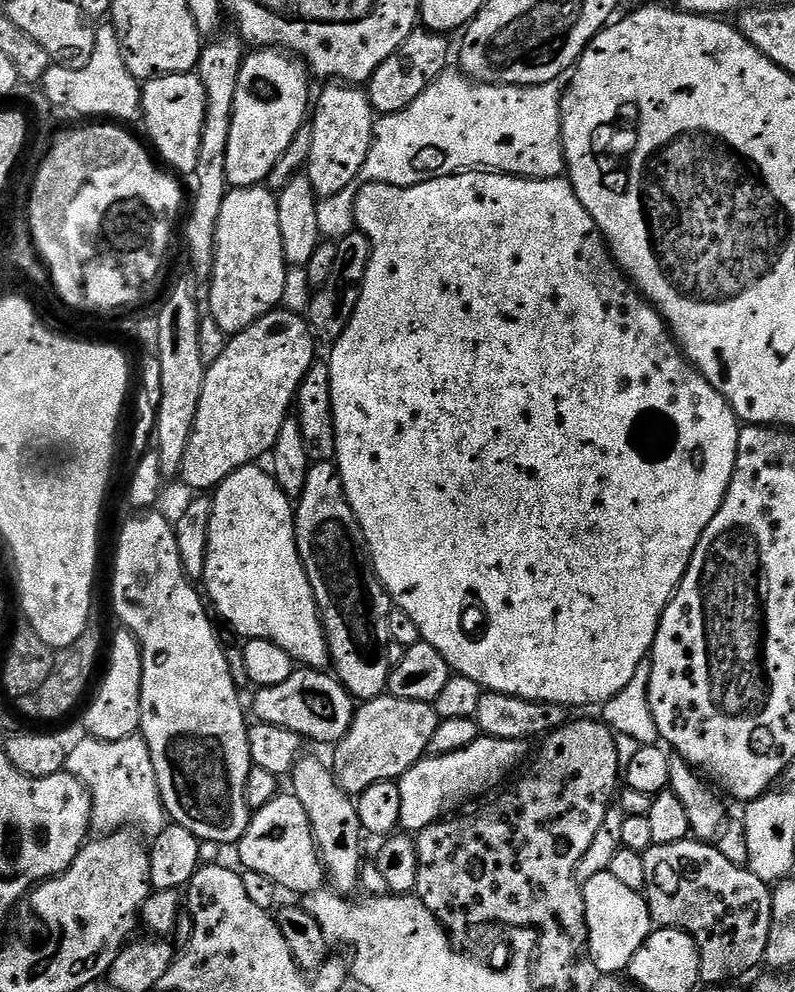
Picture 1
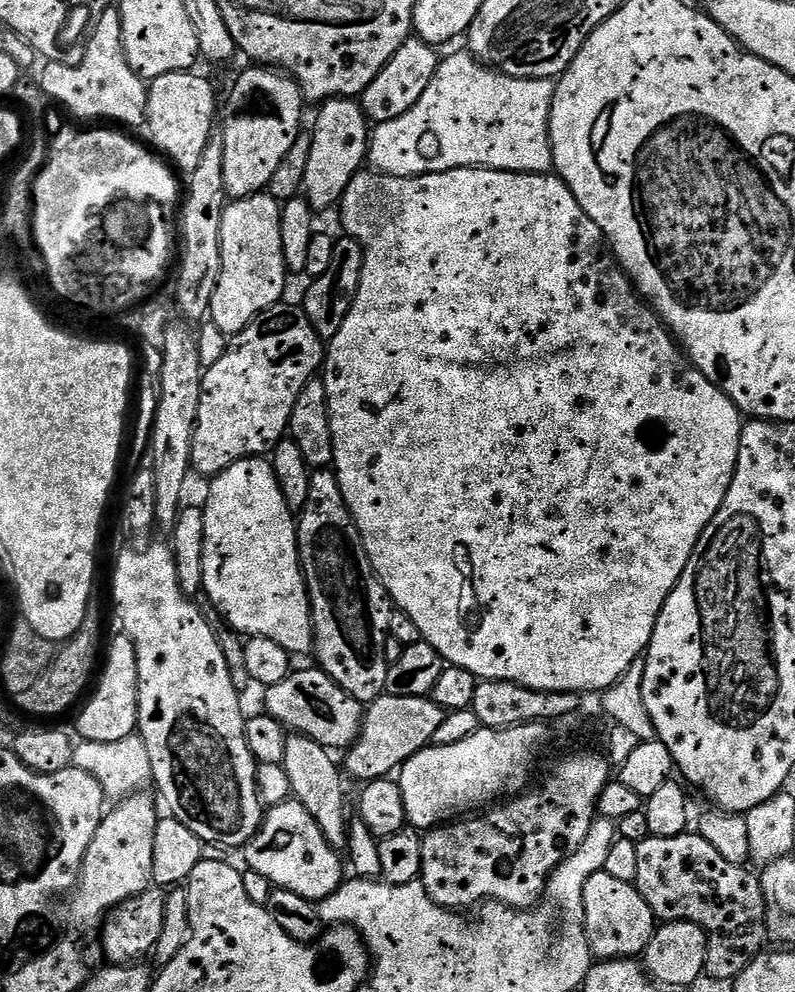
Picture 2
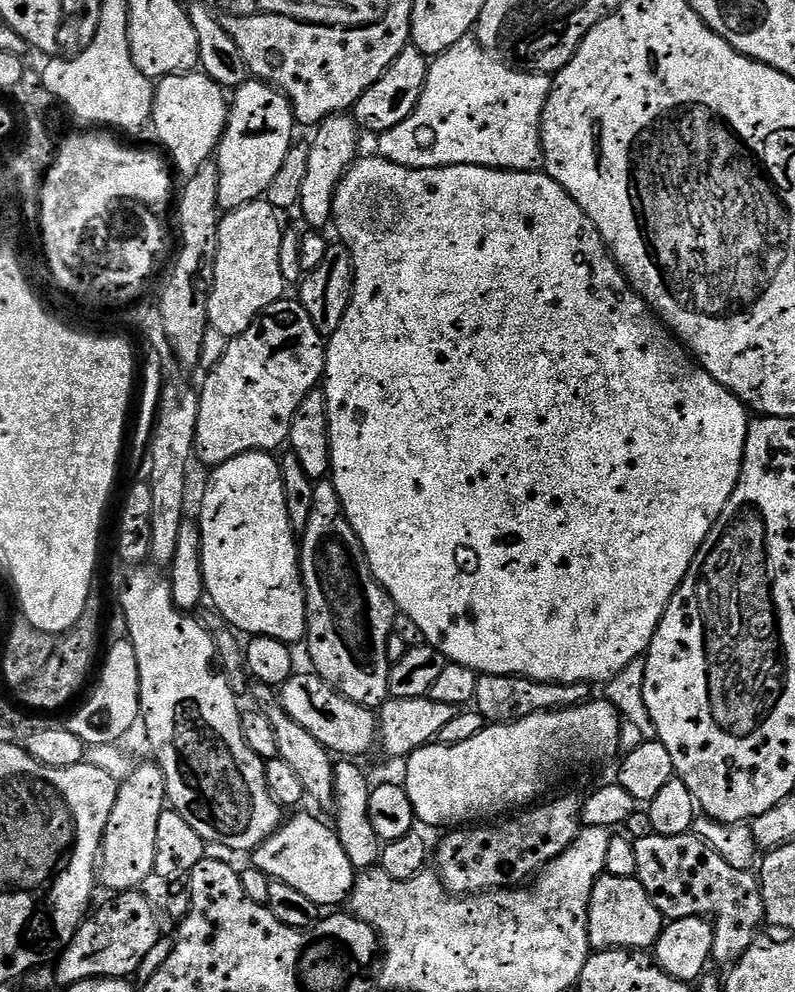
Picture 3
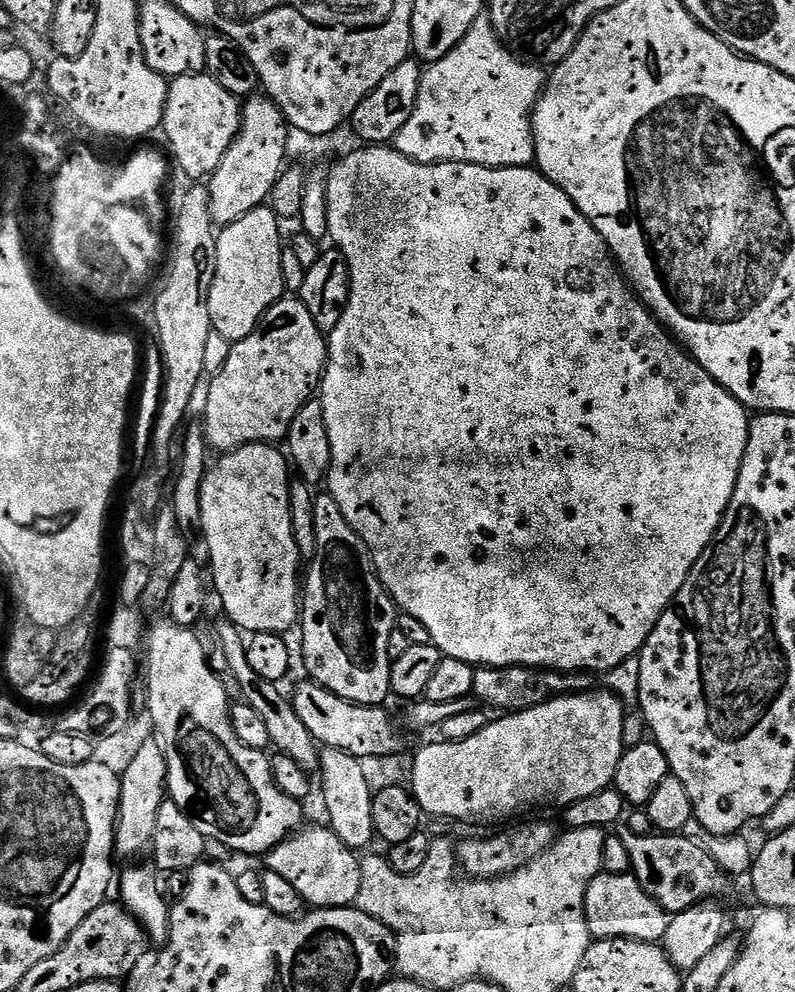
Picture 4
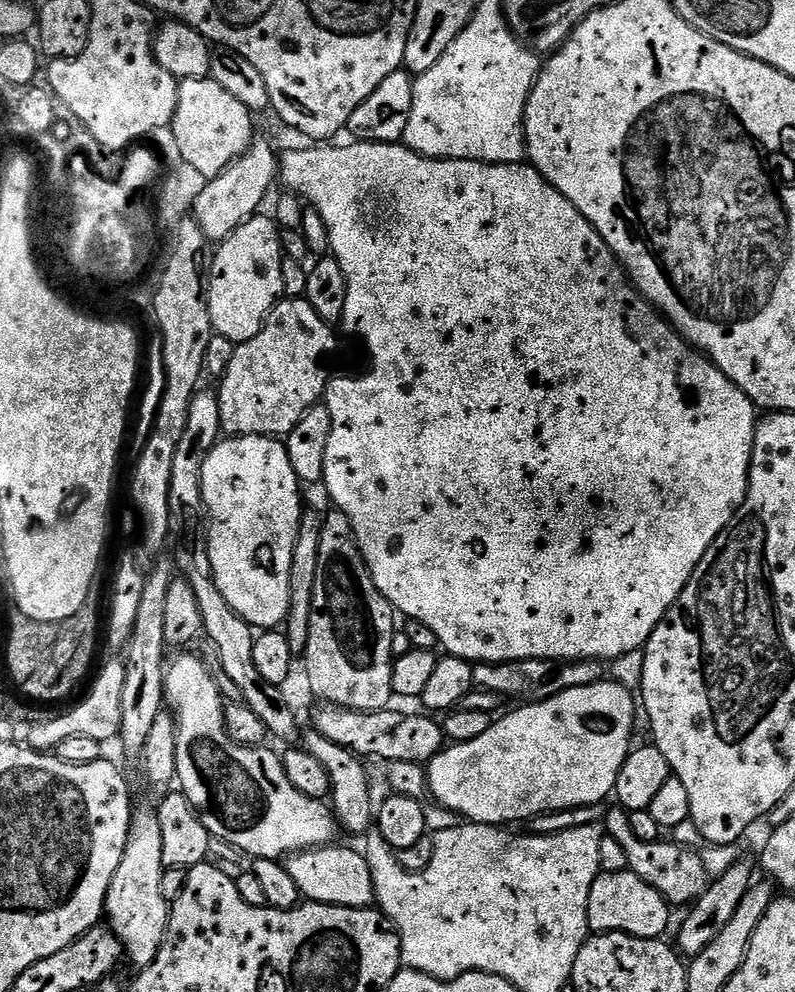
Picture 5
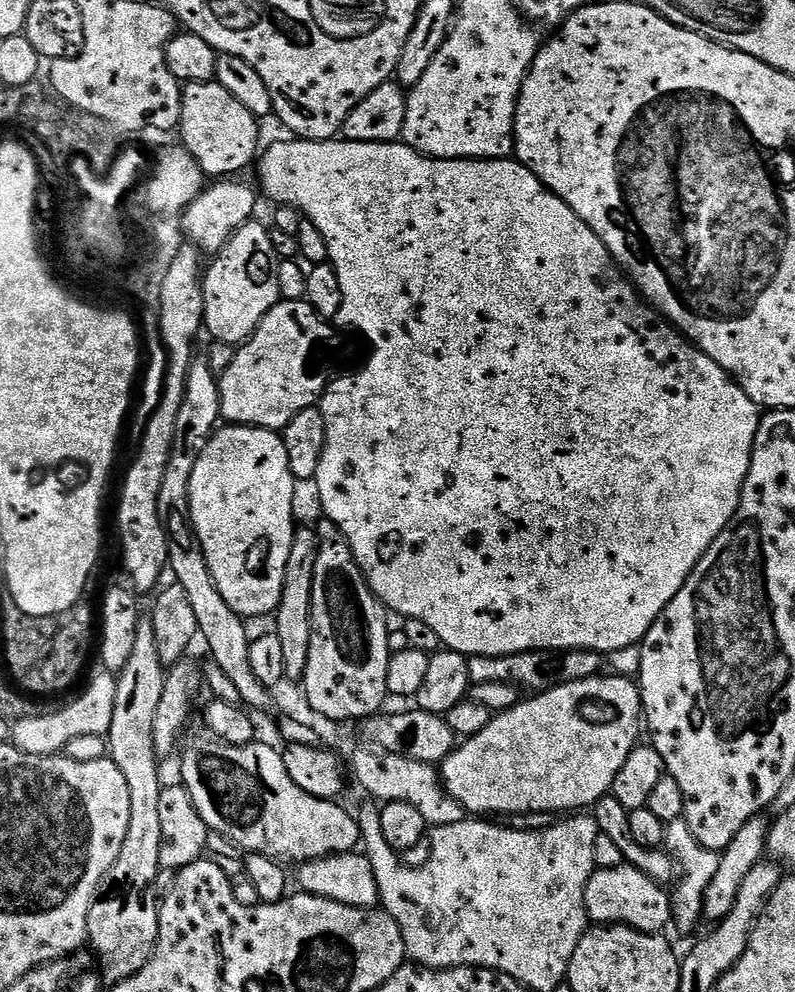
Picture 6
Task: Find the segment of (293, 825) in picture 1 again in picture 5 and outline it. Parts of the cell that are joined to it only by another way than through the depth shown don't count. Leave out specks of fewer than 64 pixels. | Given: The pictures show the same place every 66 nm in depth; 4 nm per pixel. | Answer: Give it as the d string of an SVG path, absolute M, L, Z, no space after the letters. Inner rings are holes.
M307 848L287 857L286 867L301 897L313 904L333 904L343 908L366 908L374 900L374 882L363 851L352 848Z

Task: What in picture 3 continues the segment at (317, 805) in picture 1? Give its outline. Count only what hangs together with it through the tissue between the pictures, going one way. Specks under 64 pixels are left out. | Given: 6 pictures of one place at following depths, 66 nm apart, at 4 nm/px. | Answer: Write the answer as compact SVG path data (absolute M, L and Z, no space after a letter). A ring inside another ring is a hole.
M253 683L250 688L251 699L256 699L255 707L270 718L270 726L274 726L274 738L278 738L278 757L289 764L294 769L294 774L298 774L298 782L302 782L304 795L309 801L317 800L320 804L331 805L335 798L335 774L336 764L333 753L310 734L310 730L298 726L290 714L282 706L277 689L271 684Z

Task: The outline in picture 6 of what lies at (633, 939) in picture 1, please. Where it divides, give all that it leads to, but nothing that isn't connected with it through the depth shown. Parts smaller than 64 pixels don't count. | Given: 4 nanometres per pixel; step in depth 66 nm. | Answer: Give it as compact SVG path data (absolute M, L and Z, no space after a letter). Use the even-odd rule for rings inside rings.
M627 862L617 868L597 868L593 872L586 886L586 910L589 921L596 926L623 926L660 934L667 924L673 923L669 893Z

